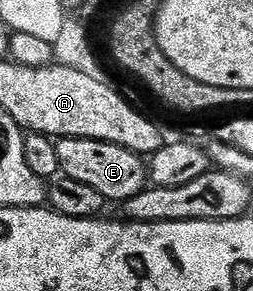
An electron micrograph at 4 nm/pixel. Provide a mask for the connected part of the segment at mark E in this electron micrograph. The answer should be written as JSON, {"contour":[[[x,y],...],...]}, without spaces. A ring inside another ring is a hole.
{"contour":[[[62,138],[55,146],[60,173],[70,182],[93,188],[99,197],[120,204],[143,188],[143,158],[122,146],[86,138]]]}

